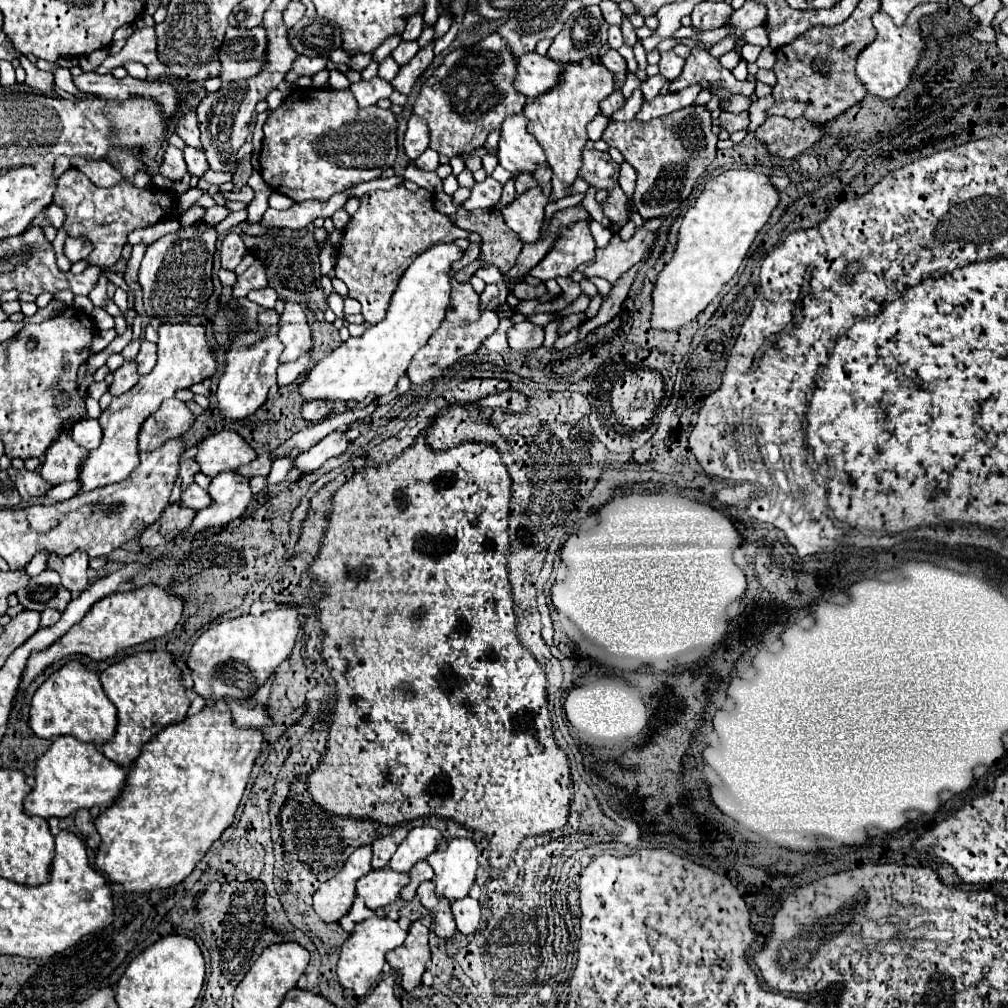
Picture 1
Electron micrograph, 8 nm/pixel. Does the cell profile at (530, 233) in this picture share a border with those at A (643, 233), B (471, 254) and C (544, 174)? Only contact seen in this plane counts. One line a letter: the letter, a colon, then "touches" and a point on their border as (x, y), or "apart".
A: apart
B: apart
C: touches (542, 190)

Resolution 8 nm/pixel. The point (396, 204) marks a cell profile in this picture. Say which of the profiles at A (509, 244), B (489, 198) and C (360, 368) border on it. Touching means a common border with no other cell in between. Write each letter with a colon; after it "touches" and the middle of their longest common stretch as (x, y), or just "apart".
A: touches (459, 226)
B: apart
C: touches (402, 275)

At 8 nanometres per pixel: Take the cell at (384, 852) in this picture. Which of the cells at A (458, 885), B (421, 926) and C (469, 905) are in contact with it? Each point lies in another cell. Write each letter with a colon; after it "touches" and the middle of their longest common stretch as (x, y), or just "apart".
A: apart
B: apart
C: apart

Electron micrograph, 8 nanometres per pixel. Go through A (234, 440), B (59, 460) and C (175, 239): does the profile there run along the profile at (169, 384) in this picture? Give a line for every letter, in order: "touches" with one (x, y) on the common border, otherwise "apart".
A: apart
B: touches (82, 463)
C: touches (179, 320)

